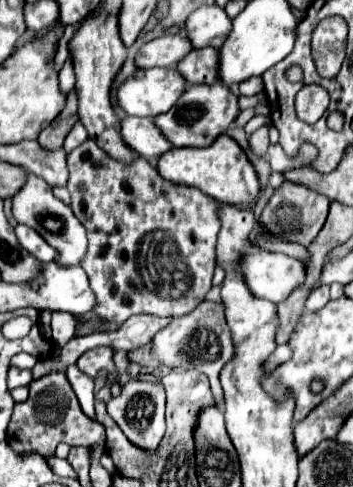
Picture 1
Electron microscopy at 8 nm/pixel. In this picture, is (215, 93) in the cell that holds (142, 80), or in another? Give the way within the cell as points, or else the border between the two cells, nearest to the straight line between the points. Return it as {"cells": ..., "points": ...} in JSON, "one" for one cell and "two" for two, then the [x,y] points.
{"cells":"two","points":[[153,119],[174,108],[182,100],[183,93],[186,92],[188,84]]}

